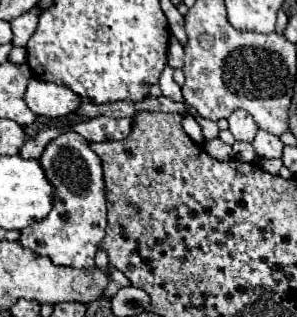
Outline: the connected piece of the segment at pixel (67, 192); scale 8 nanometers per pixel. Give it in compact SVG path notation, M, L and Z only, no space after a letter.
M62 133L48 149L44 149L40 163L48 173L48 181L56 185L56 205L44 221L22 229L22 245L34 249L40 255L48 255L56 265L68 265L78 269L92 269L98 245L104 239L106 229L106 193L102 181L100 157L88 149L78 133Z

